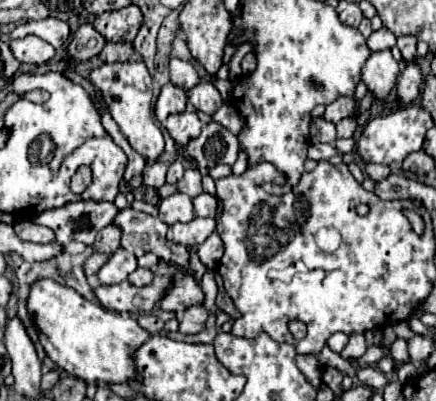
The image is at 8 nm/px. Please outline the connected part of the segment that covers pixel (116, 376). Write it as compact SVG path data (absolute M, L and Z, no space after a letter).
M38 279L32 283L26 309L34 317L46 355L68 375L84 379L86 383L128 383L130 379L138 379L132 353L150 333L130 315L108 311L98 303L86 301L78 291L54 283L54 279Z

